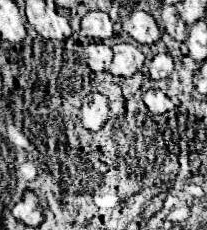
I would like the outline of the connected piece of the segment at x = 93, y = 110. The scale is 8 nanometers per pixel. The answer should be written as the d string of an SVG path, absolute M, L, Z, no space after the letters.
M91 93L83 99L81 115L83 115L83 125L91 131L99 131L107 121L109 121L109 101L101 93Z

